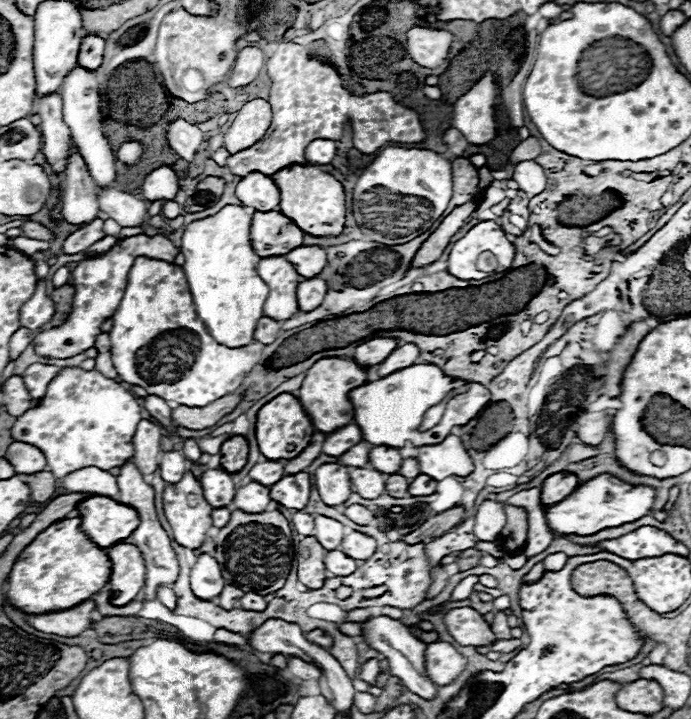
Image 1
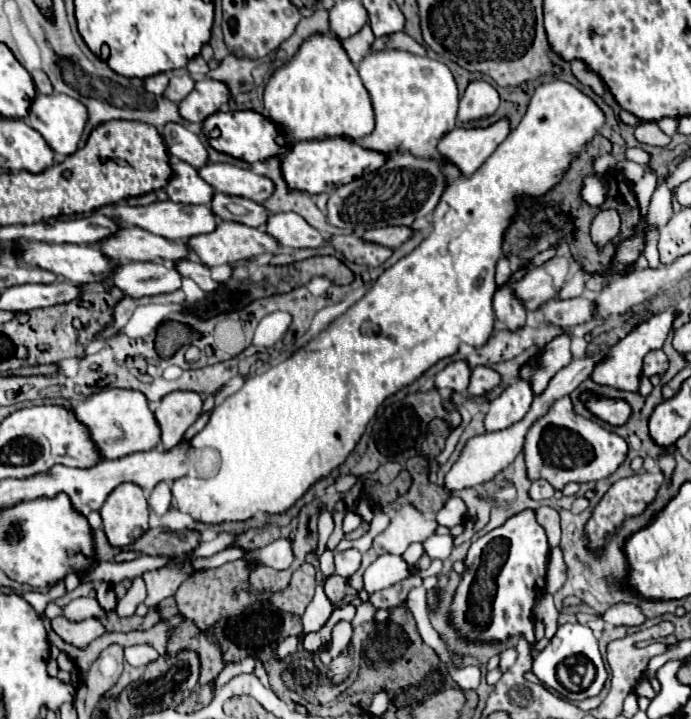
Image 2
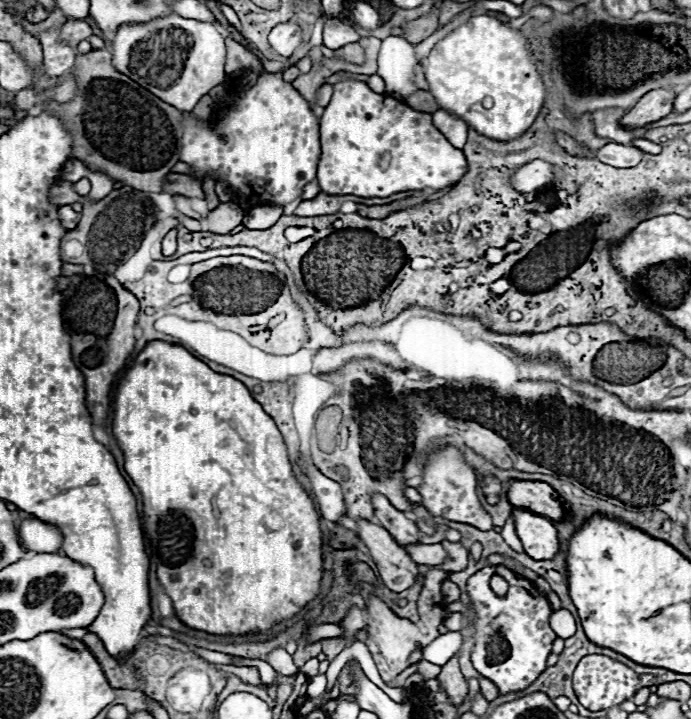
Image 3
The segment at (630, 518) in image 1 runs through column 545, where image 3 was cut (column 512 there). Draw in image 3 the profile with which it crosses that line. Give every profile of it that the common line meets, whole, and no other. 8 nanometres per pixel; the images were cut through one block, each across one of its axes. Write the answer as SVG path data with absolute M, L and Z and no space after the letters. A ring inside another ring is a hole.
M522 508L512 510L516 518L516 532L522 540L526 554L534 560L552 560L558 554L558 530L550 522L550 518L532 514Z

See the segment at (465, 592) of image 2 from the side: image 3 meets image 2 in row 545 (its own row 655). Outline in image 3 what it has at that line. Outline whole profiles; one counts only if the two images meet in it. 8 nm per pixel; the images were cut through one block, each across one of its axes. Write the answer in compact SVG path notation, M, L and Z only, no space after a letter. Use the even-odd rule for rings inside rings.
M486 566L476 572L468 580L468 594L480 596L470 600L476 610L476 648L472 652L474 668L496 684L500 696L528 688L546 670L546 658L552 652L552 642L556 640L556 634L548 624L552 608L546 596L538 590L534 594L532 582L512 574L512 570L504 566ZM494 574L500 574L510 584L506 596L496 596L492 592L490 578Z

